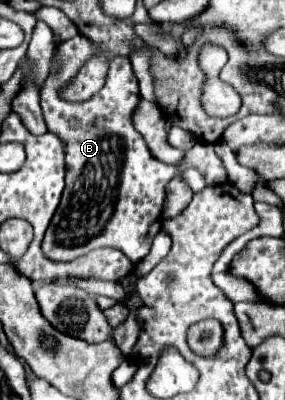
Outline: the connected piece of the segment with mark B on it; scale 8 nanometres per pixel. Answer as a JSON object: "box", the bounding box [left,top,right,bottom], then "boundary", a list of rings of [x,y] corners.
{"box":[41,35,183,263],"boundary":[[[75,35],[57,45],[53,71],[49,71],[45,87],[41,87],[41,109],[47,129],[67,141],[67,185],[57,213],[47,227],[43,253],[49,255],[49,259],[71,261],[97,247],[113,247],[125,253],[131,263],[139,263],[151,251],[153,237],[161,229],[167,183],[177,177],[183,167],[157,161],[149,153],[143,137],[133,129],[131,113],[141,95],[129,59],[115,57],[111,61],[103,89],[89,101],[69,103],[57,95],[57,91],[77,75],[91,53],[93,47],[83,35]]]}

